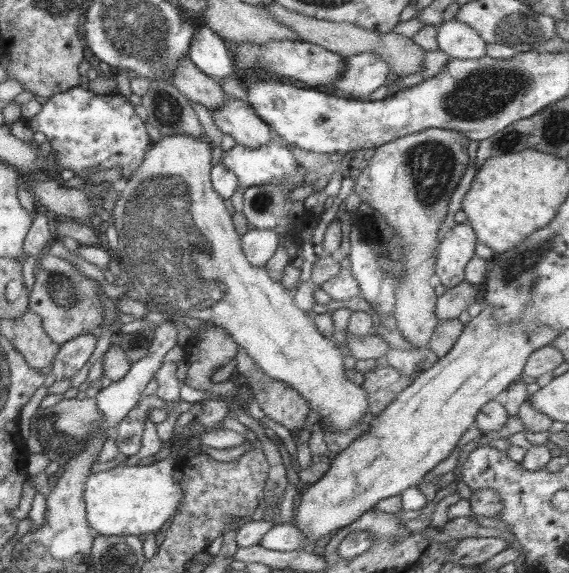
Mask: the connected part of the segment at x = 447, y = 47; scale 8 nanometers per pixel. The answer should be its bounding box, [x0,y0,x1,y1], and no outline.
[436,19,486,60]

